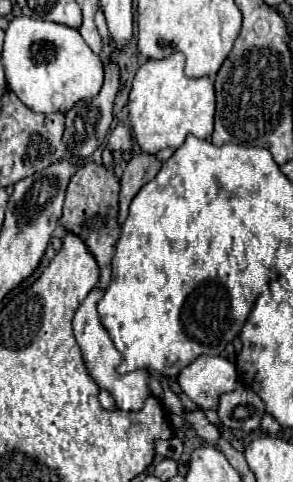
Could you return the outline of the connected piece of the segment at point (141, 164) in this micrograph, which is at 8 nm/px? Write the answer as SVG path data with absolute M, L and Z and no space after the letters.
M139 153L133 155L131 161L127 163L123 177L121 177L121 201L119 201L119 223L123 223L127 219L127 211L129 211L129 203L133 201L133 197L139 193L139 189L151 181L157 171L161 169L161 161L151 155L151 153Z

